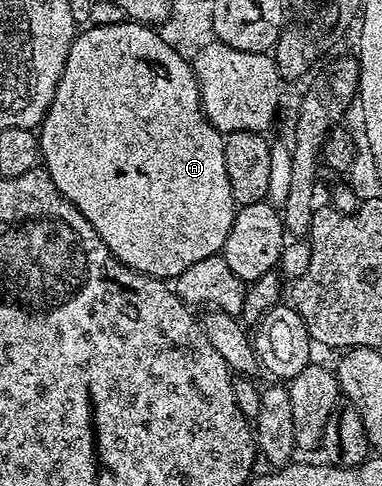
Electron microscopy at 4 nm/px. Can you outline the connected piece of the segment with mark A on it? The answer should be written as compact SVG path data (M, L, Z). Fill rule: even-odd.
M140 22L84 27L69 46L65 70L57 82L53 102L43 115L43 123L39 125L37 135L41 164L49 174L53 186L57 186L59 193L66 196L73 206L77 206L81 214L85 214L85 218L93 226L93 230L97 230L105 246L109 246L111 253L123 264L128 264L130 268L143 272L146 276L174 278L189 270L193 262L201 262L201 258L222 253L223 243L233 226L237 211L235 199L229 190L229 174L225 170L225 136L211 125L203 112L203 100L199 97L199 83L192 61L163 42L154 27Z

